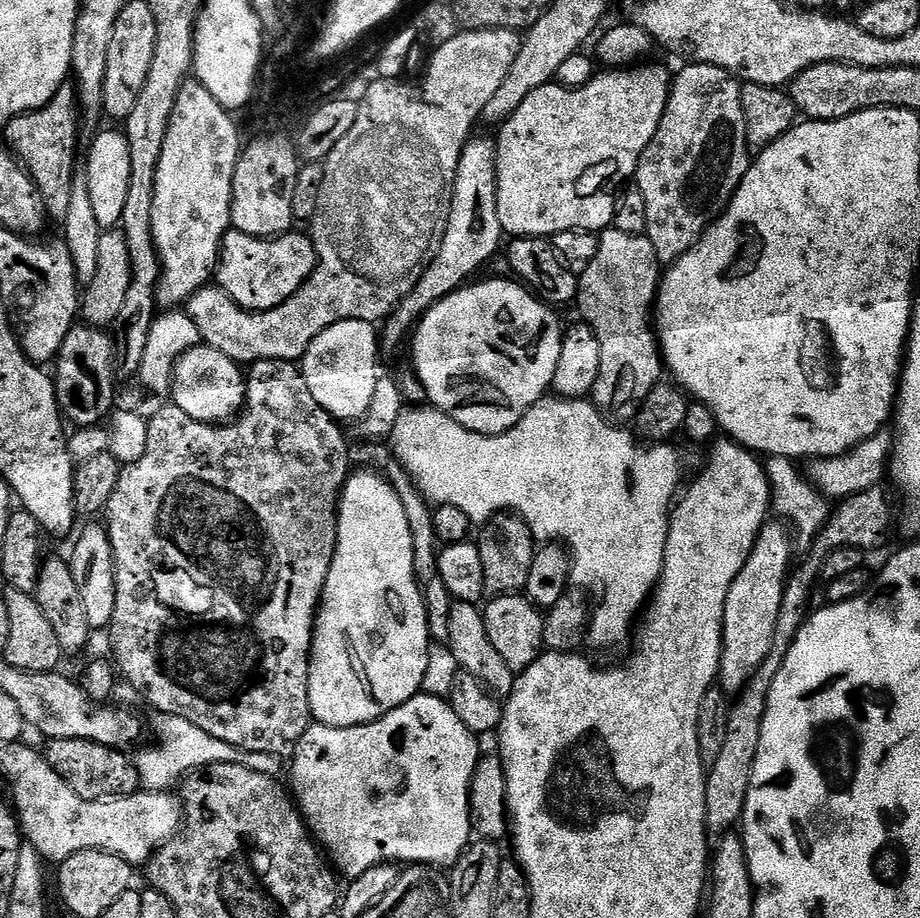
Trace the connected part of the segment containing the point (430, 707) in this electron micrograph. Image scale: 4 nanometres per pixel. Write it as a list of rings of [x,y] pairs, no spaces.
[[[418,694],[402,706],[390,710],[382,718],[369,724],[359,724],[353,728],[331,728],[325,724],[312,722],[309,723],[306,734],[302,734],[295,752],[291,753],[290,756],[290,761],[292,760],[292,788],[290,784],[290,792],[294,797],[296,807],[300,809],[300,814],[308,826],[309,833],[314,837],[315,843],[326,853],[327,859],[334,865],[335,871],[343,879],[345,876],[345,881],[357,880],[362,874],[366,874],[366,870],[379,864],[389,863],[391,860],[404,866],[413,864],[451,866],[464,853],[464,849],[468,847],[474,836],[472,820],[469,818],[470,786],[474,778],[474,770],[482,755],[482,749],[476,740],[479,740],[477,733],[470,731],[463,724],[462,718],[458,718],[458,714],[454,714],[451,703],[447,699],[427,694]]]

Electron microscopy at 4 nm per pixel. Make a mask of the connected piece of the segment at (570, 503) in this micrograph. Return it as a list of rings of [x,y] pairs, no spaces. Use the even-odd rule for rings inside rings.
[[[552,398],[547,402],[535,404],[509,432],[503,432],[501,436],[483,436],[477,432],[471,432],[458,422],[454,422],[454,418],[450,418],[445,412],[439,412],[431,406],[423,407],[405,406],[402,414],[398,414],[398,423],[392,431],[390,445],[392,444],[391,455],[408,471],[408,477],[416,483],[416,489],[422,493],[429,505],[449,504],[450,506],[458,506],[458,510],[462,510],[462,514],[466,514],[466,518],[470,518],[473,525],[476,526],[484,525],[489,518],[500,512],[514,512],[517,516],[523,516],[527,520],[532,536],[537,542],[563,544],[568,550],[568,556],[572,559],[571,583],[575,587],[577,584],[578,587],[585,588],[592,595],[590,619],[587,623],[587,643],[589,645],[592,643],[596,648],[616,648],[619,644],[626,643],[628,635],[631,632],[633,635],[634,625],[637,623],[638,617],[645,611],[652,593],[656,591],[656,585],[660,583],[664,555],[666,554],[666,542],[668,541],[668,521],[674,507],[674,501],[678,496],[676,487],[680,484],[680,456],[671,448],[673,445],[665,442],[645,446],[638,442],[637,437],[631,431],[605,420],[595,404],[587,399]]]

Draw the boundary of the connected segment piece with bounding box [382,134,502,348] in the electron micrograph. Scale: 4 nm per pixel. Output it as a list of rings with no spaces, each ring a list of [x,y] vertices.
[[[479,134],[469,139],[462,150],[456,175],[456,189],[450,206],[450,222],[446,226],[446,238],[422,278],[405,300],[396,305],[395,312],[382,324],[382,344],[396,348],[413,331],[414,325],[424,313],[431,310],[442,298],[456,289],[465,287],[472,276],[500,248],[502,237],[496,232],[498,222],[498,178],[496,177],[496,142]]]

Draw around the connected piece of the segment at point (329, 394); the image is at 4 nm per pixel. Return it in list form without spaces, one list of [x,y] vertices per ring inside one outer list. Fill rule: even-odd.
[[[343,320],[322,330],[302,357],[302,371],[310,394],[314,394],[314,402],[337,422],[359,422],[370,410],[378,379],[376,344],[378,348],[378,328],[373,321]]]

